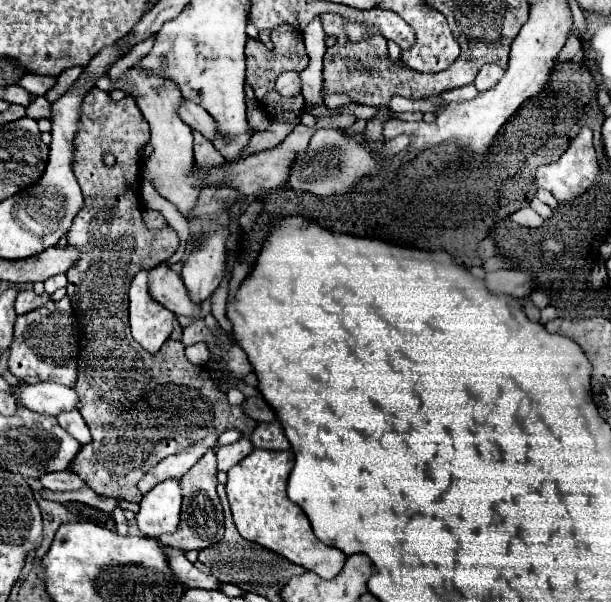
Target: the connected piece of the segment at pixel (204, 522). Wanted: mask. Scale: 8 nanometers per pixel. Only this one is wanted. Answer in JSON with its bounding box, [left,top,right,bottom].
[160,451,224,553]

